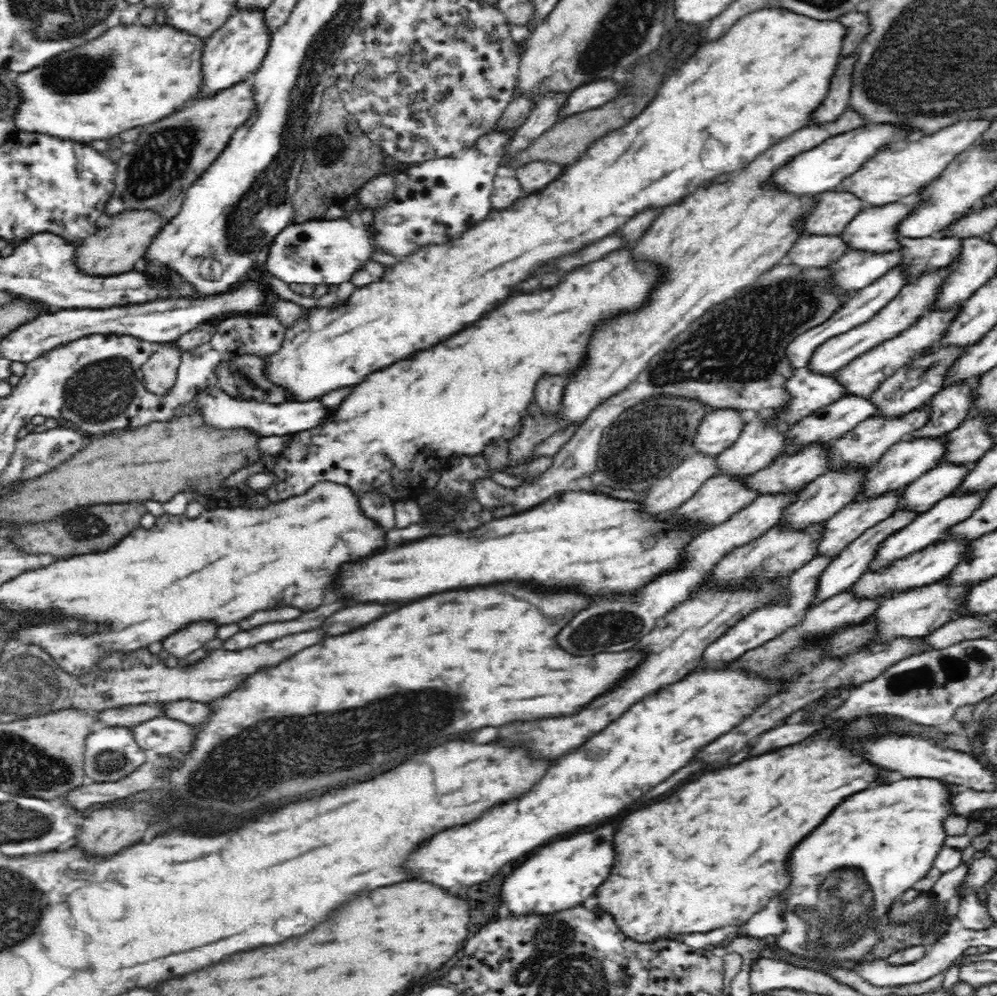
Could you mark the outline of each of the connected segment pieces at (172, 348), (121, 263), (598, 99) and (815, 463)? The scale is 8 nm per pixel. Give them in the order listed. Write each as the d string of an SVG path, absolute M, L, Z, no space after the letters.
M160 342L153 345L156 352L141 366L144 386L148 391L162 394L170 391L177 375L183 350L179 342Z
M123 210L108 228L99 228L76 250L76 265L91 276L116 276L138 268L146 248L161 232L165 218L154 210Z
M611 78L572 89L557 110L557 120L561 121L576 113L598 108L615 97L619 88L620 84Z
M829 445L808 446L794 456L780 456L766 468L749 474L742 481L746 490L757 496L780 496L794 493L828 472L825 452Z

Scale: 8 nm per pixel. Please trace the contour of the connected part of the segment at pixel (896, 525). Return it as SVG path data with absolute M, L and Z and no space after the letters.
M894 510L892 516L867 528L859 537L850 541L835 557L831 557L823 572L818 575L817 583L813 590L813 597L809 602L810 608L822 604L822 601L826 601L828 598L848 591L851 584L856 582L862 573L868 571L866 570L867 564L875 555L878 543L883 538L886 538L886 535L892 534L895 530L906 526L906 523L909 523L916 515L918 515L916 512L910 512L909 510Z

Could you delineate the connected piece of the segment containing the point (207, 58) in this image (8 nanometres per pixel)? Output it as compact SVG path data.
M238 11L227 18L209 37L203 41L199 58L201 83L195 92L195 99L214 96L233 84L246 80L259 70L266 56L270 34L263 23L264 11Z

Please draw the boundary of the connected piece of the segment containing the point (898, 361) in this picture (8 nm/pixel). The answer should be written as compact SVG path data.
M959 306L950 308L950 310L944 310L944 312L934 310L934 312L924 313L916 323L904 330L904 332L901 332L898 336L884 341L882 344L872 348L872 350L868 350L868 352L864 352L864 354L857 356L850 364L847 364L844 368L841 368L834 373L832 375L833 379L839 386L843 386L843 390L845 390L847 396L868 398L868 395L871 392L874 392L874 390L880 386L880 383L884 382L884 380L886 380L886 378L888 378L897 368L904 366L906 363L909 363L918 357L922 357L922 350L924 350L924 348L930 348L932 343L935 343L943 335L945 326L951 321L951 318L958 307Z

